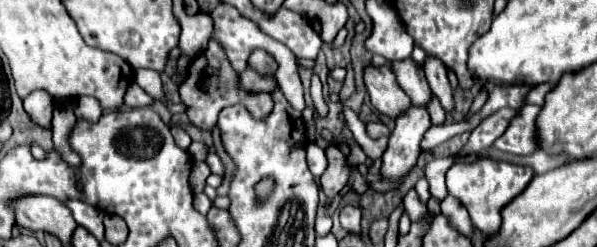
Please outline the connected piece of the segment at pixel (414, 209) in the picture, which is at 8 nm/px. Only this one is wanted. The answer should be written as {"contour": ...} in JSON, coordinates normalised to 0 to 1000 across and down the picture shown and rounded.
{"contour":[[[688,765],[688,773],[675,798],[675,814],[678,814],[678,854],[682,854],[682,870],[685,870],[688,903],[702,895],[702,887],[715,862],[712,822],[705,822],[705,806],[702,806],[702,789],[698,789],[698,773],[695,773],[695,765]]]}

